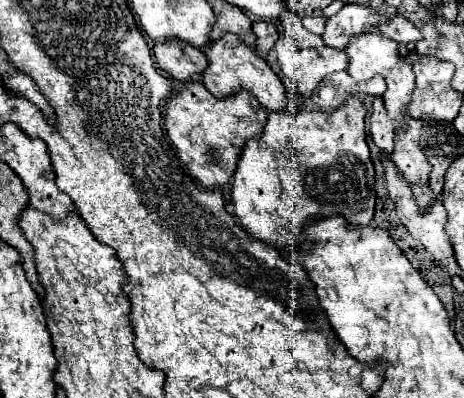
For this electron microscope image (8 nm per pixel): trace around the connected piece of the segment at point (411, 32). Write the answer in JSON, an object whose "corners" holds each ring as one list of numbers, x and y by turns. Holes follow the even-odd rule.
{"corners":[[404,16,394,18,394,22,398,26,394,26,394,36,390,36,392,40,398,40,400,44,408,44,408,42,418,42,422,38,420,30,410,20,406,20],[396,36,400,36,400,38,396,38]]}

